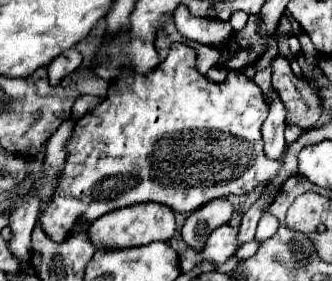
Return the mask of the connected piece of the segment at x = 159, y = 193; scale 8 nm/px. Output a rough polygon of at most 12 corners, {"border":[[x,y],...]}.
{"border":[[172,43],[76,121],[42,229],[266,185],[268,117]]}

